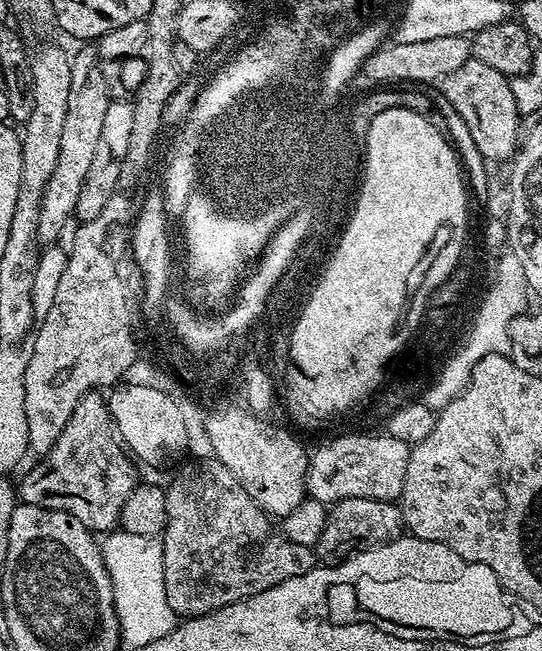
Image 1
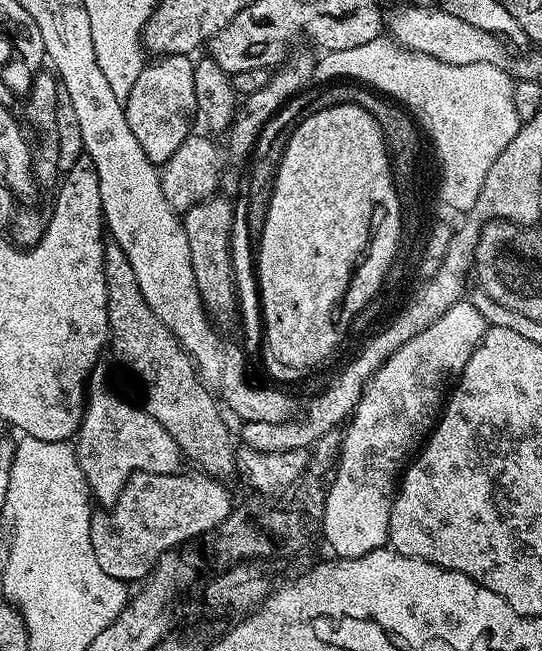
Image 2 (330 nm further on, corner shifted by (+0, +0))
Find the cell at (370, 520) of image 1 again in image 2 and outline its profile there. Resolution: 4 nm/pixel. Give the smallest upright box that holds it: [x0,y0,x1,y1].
[104,242,238,482]

